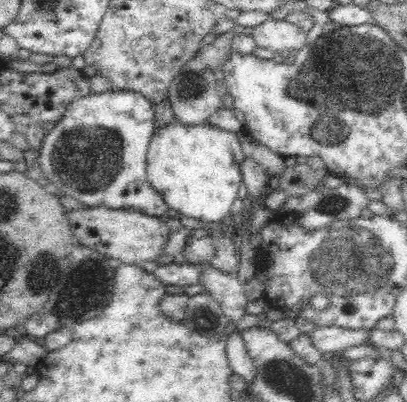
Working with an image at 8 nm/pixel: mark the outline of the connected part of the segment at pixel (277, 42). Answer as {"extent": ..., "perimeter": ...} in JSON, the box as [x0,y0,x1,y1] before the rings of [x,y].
{"extent":[251,17,308,54],"perimeter":[[[274,17],[254,28],[251,35],[261,48],[287,54],[306,45],[308,32],[282,17]]]}

